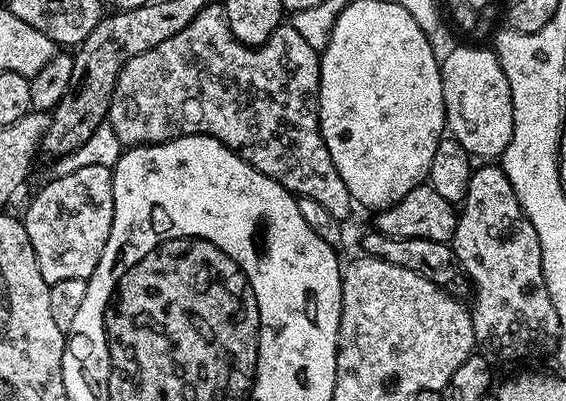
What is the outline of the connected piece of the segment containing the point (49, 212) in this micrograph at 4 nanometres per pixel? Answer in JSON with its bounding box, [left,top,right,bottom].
[22,166,114,286]

